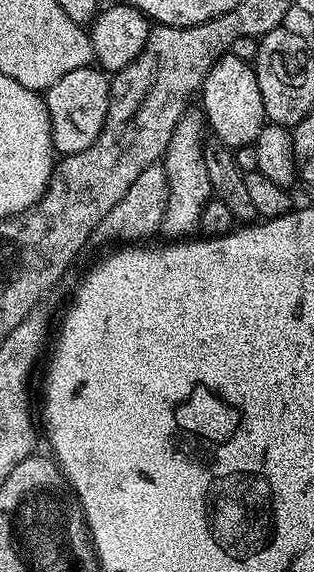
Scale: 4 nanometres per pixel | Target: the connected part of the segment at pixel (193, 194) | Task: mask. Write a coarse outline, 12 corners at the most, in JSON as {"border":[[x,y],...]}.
{"border":[[187,109],[164,156],[160,231],[198,231],[212,198],[204,165],[208,128]]}

